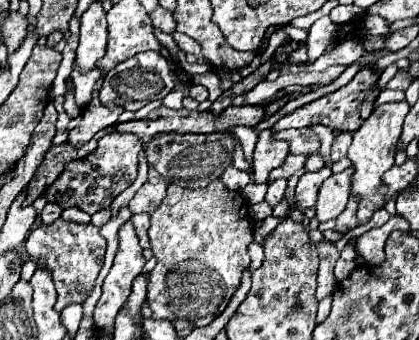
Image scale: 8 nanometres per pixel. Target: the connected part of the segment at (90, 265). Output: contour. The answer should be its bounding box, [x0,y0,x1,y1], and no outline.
[25,218,107,312]

